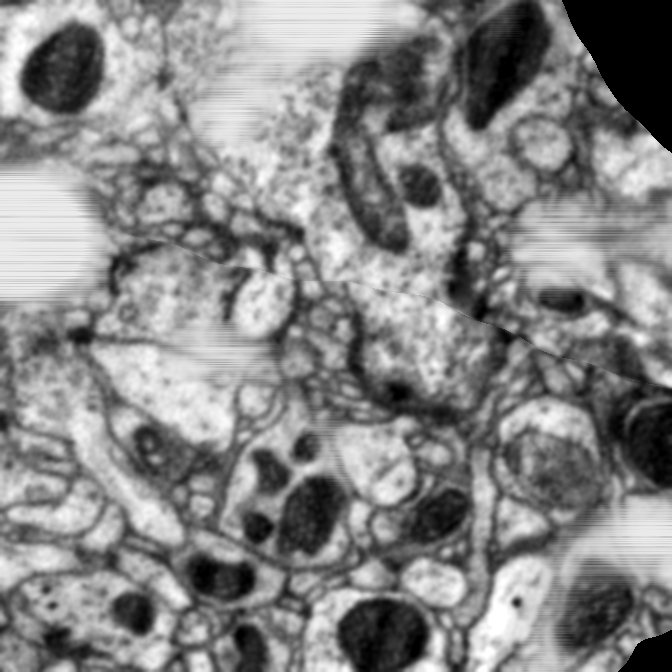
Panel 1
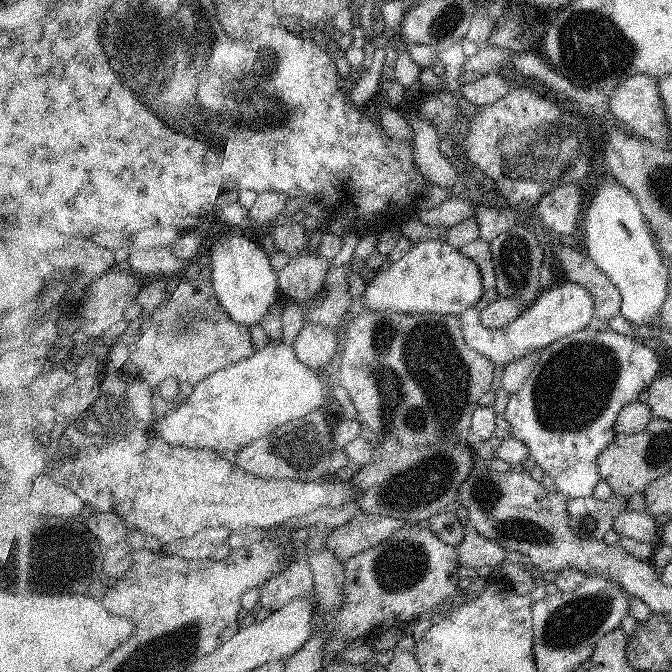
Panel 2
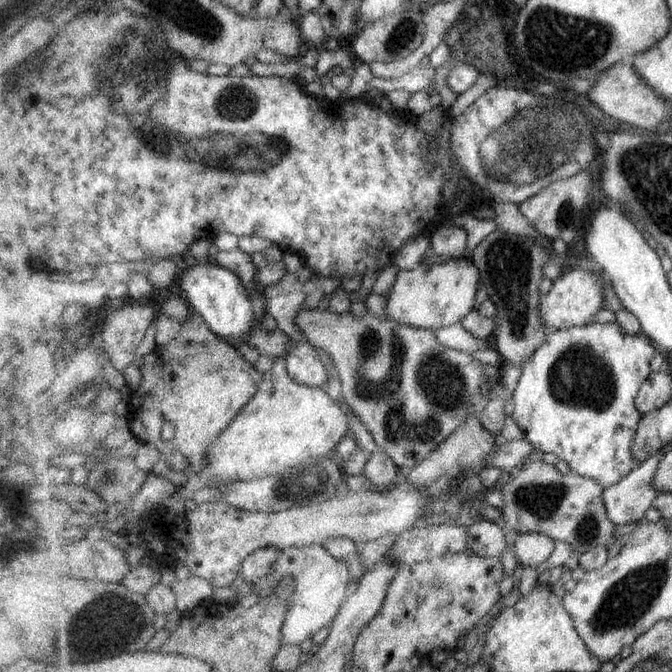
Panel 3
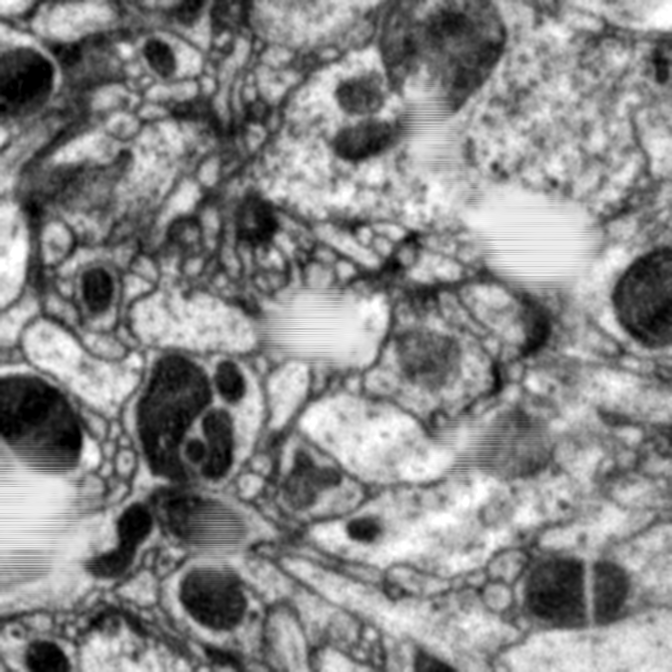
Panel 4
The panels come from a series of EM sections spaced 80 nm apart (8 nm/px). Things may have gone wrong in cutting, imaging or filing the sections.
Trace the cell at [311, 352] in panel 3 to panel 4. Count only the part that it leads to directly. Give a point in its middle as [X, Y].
[286, 388]

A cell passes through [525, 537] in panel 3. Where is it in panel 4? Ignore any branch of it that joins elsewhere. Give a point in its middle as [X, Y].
[140, 588]

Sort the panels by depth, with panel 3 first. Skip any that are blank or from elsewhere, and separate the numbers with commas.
3, 1, 2, 4

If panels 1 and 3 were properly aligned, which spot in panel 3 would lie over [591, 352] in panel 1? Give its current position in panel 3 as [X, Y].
[460, 36]

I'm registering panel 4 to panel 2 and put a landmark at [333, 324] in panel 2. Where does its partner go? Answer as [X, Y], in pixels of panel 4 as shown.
[277, 359]

